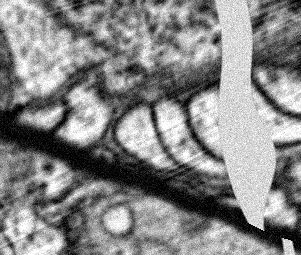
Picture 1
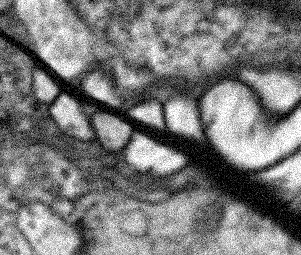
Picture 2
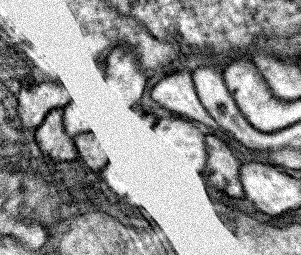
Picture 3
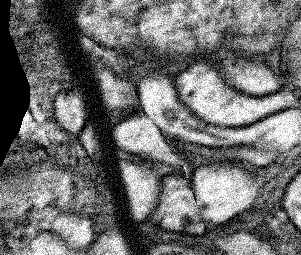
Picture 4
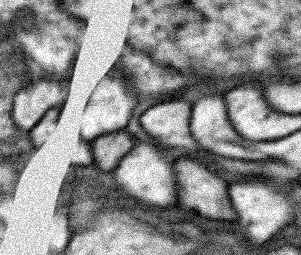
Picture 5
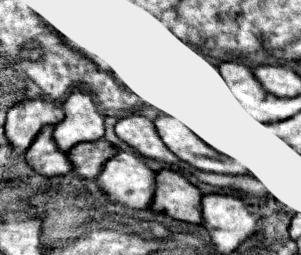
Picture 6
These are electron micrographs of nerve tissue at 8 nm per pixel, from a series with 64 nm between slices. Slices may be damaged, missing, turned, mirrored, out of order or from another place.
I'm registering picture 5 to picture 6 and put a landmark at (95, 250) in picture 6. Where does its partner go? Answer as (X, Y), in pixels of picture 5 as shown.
(107, 240)

